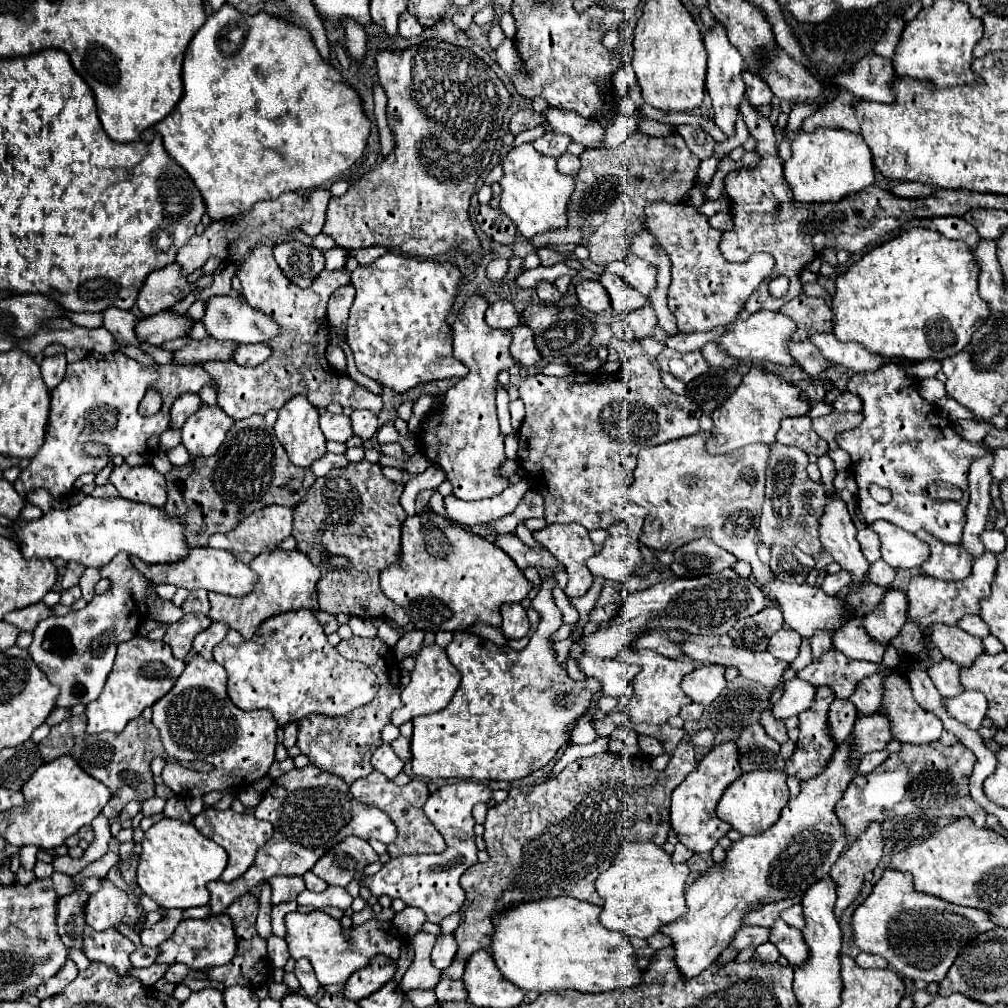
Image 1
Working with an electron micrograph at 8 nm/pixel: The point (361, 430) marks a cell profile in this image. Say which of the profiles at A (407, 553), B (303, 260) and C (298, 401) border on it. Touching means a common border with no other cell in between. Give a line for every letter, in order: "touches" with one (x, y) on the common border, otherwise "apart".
A: apart
B: apart
C: apart

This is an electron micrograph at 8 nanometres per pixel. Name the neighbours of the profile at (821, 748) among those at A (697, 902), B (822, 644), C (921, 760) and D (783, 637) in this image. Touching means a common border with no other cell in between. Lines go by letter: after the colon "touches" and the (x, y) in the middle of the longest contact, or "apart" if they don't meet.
A: touches (824, 767)
B: apart
C: apart
D: apart

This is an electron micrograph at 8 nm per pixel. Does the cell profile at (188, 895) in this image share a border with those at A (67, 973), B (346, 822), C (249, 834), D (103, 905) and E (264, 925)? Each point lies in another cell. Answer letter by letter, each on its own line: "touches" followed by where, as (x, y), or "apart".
A: apart
B: touches (208, 889)
C: touches (216, 844)
D: touches (134, 876)
E: apart

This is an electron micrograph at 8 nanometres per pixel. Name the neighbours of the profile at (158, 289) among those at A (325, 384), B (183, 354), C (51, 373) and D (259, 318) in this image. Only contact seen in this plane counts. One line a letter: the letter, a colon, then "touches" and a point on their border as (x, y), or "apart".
A: touches (179, 269)
B: apart
C: apart
D: apart

